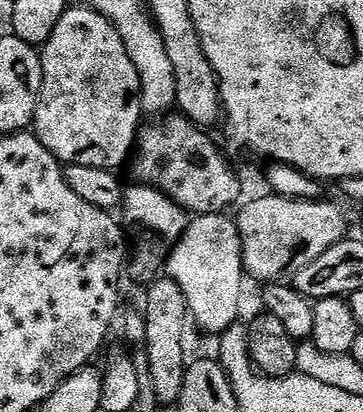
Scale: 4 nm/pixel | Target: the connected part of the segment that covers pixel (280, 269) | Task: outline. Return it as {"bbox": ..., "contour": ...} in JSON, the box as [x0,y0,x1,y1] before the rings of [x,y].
{"bbox":[235,198,346,284],"contour":[[[257,198],[249,202],[241,210],[241,215],[236,215],[235,221],[238,228],[238,236],[241,237],[241,254],[244,273],[251,279],[258,278],[262,284],[272,283],[280,274],[288,275],[294,269],[293,261],[297,258],[296,265],[303,267],[311,260],[323,256],[327,248],[331,248],[336,242],[346,237],[345,218],[337,206],[332,206],[324,200],[305,201],[297,198]]]}

